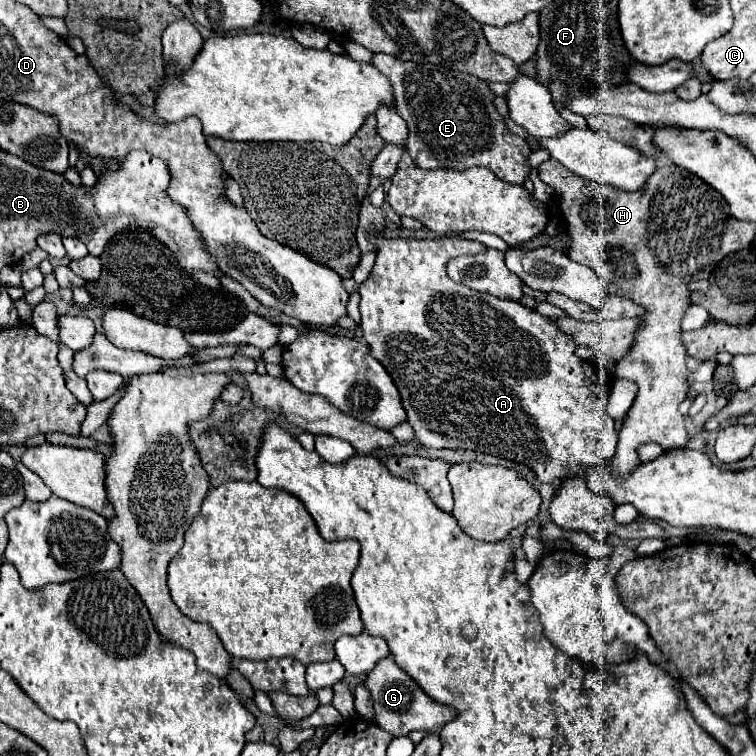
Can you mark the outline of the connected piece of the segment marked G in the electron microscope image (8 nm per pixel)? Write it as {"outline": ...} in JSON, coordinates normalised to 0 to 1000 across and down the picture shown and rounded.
{"outline":[[[517,866],[512,872],[504,872],[504,877],[499,877],[499,882],[480,898],[480,903],[483,909],[488,909],[493,919],[493,940],[496,940],[493,954],[520,975],[536,975],[544,967],[562,967],[562,970],[578,967],[581,962],[602,951],[599,946],[602,940],[597,935],[570,927],[570,922],[565,922],[552,909],[552,903],[528,885],[528,880]]]}

